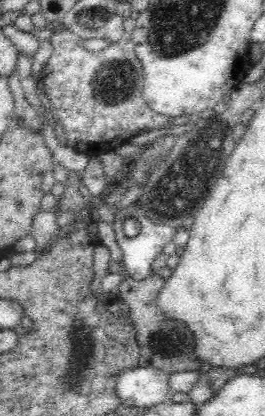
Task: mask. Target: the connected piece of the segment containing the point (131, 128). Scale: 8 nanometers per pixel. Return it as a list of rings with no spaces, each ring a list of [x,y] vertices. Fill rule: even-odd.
[[[47,21],[46,28],[53,31],[49,38],[52,42],[53,53],[41,71],[39,86],[50,100],[57,119],[62,123],[70,147],[89,157],[99,156],[100,153],[115,150],[127,143],[128,138],[138,132],[164,129],[171,125],[172,118],[156,113],[144,100],[143,67],[131,39],[126,37],[116,44],[110,44],[102,50],[92,52],[84,48],[83,39],[78,34],[72,33],[64,23]]]

